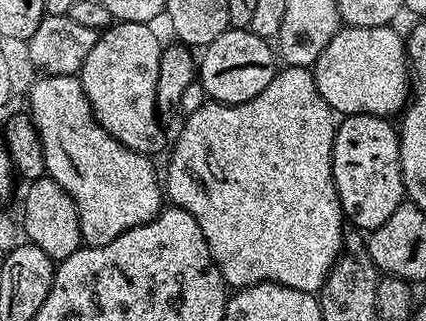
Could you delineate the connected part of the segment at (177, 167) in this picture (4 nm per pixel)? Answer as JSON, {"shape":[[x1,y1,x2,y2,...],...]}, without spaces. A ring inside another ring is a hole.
{"shape":[[285,66,278,69,277,74,251,100,243,104,228,106,222,102,206,100,195,112,191,112,184,119,181,131,177,139,172,139,169,154,169,167,163,170,163,190,168,201,174,206,183,208,195,216,199,229,203,232,203,240,207,240,207,248,211,248,211,256,223,276,226,287,240,288,243,286,254,286,260,282,278,282,287,288,302,290,311,295,316,295,329,275,329,270,336,264,343,253,345,236,347,233,347,219,344,210,341,209,339,192,335,188,333,179,333,137,337,131,335,125,335,112,323,100,319,92,317,82,313,78,312,69,303,66]]}

